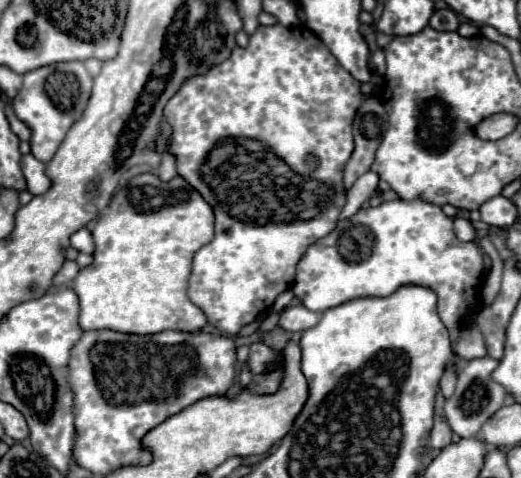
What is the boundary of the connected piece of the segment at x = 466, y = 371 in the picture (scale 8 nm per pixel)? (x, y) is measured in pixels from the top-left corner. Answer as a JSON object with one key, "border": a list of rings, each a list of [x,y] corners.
{"border":[[[485,356],[485,358],[477,358],[477,360],[471,360],[461,366],[455,394],[451,398],[447,398],[445,406],[443,406],[445,418],[451,426],[451,430],[455,434],[459,434],[461,438],[473,438],[481,430],[483,422],[489,420],[503,406],[505,390],[503,390],[503,386],[499,386],[497,382],[491,380],[491,372],[497,368],[497,364],[499,364],[497,360],[493,360],[491,356]]]}

